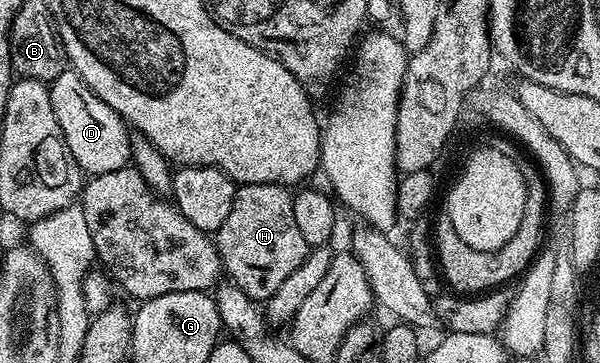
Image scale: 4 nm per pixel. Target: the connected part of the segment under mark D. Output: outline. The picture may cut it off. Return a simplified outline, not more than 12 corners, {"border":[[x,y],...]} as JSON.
{"border":[[76,72],[49,86],[83,174],[131,164],[132,133]]}

